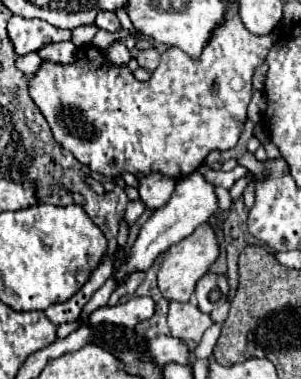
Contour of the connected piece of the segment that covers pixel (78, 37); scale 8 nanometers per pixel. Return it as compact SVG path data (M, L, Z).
M87 25L87 27L77 27L75 31L73 31L73 43L77 45L77 47L83 47L83 45L87 45L87 43L91 43L91 39L93 39L93 35L97 33L97 25Z

